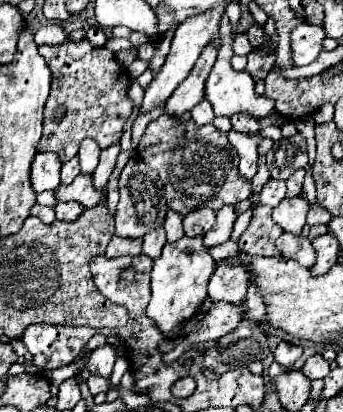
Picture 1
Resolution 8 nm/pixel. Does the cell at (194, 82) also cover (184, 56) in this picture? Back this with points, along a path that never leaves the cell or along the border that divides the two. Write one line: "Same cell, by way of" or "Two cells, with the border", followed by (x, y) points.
Two cells, with the border (165, 103), (170, 98), (170, 95), (174, 93), (176, 87), (188, 77), (196, 61), (200, 58), (204, 47), (211, 42)

